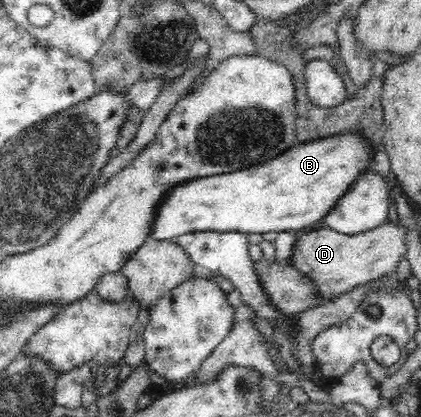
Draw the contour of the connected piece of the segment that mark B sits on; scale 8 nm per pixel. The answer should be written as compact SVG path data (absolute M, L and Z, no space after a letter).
M360 133L295 144L272 160L244 170L212 174L176 186L162 198L148 239L173 240L191 232L258 233L302 230L322 222L358 176L372 169L374 145Z

